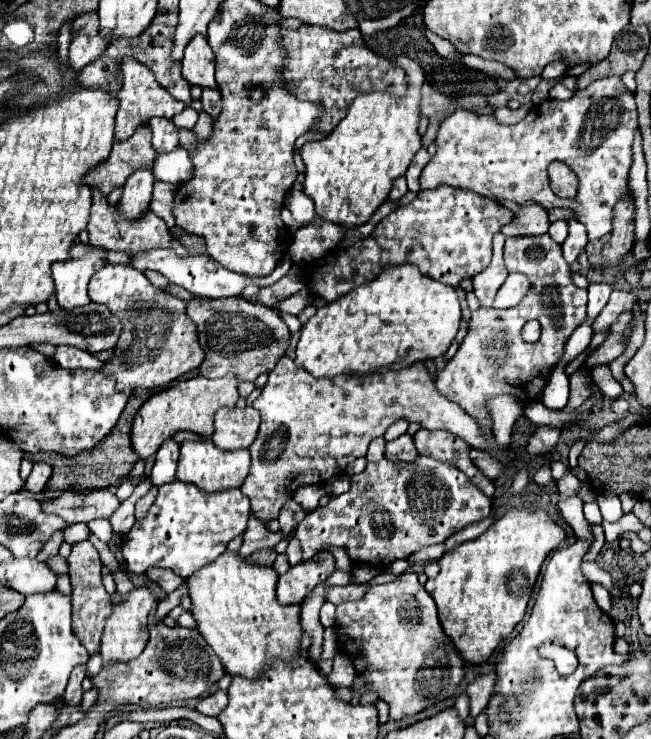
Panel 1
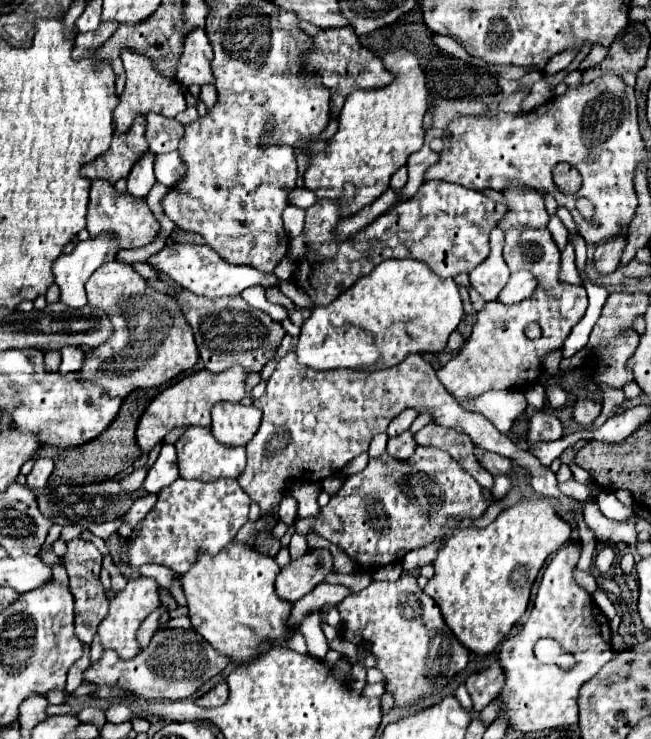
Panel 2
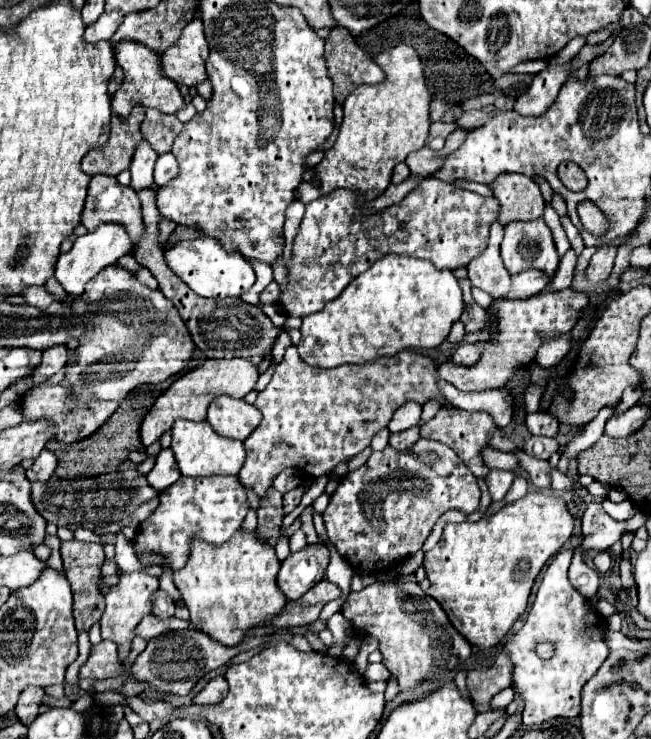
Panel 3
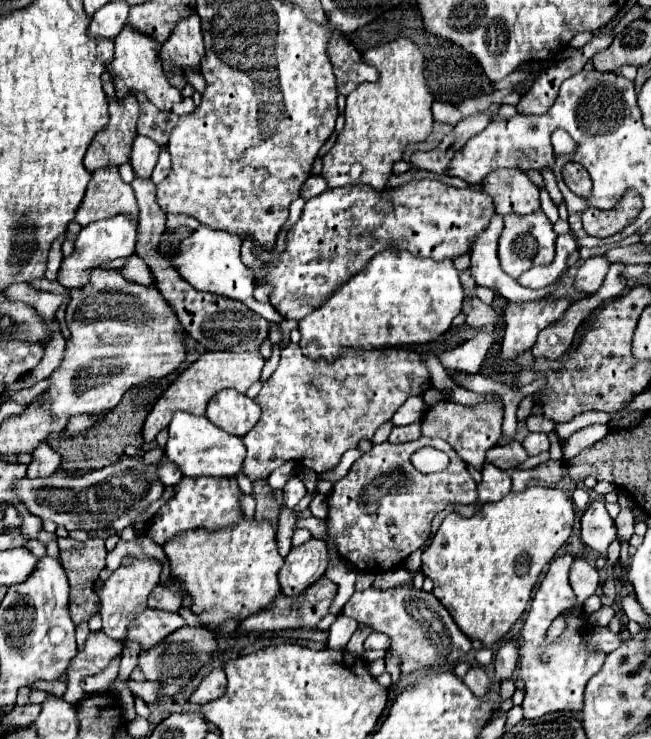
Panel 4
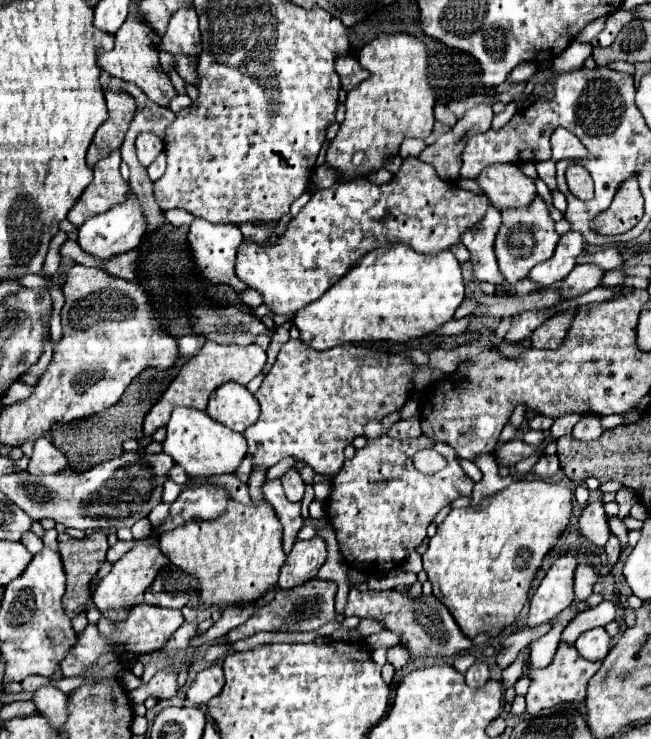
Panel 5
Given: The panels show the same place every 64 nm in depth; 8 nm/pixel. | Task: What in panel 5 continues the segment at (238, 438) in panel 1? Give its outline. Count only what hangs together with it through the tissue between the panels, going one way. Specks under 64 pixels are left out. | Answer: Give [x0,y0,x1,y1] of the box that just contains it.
[206,382,260,432]

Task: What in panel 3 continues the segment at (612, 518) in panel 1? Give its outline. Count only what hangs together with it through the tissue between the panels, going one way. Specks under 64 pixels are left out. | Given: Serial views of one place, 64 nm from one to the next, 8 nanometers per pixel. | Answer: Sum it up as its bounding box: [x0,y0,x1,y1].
[602,500,632,520]

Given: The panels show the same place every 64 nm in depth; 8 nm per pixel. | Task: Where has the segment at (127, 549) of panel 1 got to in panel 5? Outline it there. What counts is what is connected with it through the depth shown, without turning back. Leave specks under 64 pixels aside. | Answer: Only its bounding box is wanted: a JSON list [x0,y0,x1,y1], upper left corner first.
[156,484,230,534]

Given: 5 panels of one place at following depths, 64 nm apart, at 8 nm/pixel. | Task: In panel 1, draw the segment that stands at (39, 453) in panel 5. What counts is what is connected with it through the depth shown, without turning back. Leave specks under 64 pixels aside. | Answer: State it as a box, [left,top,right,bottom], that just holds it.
[24,462,52,492]

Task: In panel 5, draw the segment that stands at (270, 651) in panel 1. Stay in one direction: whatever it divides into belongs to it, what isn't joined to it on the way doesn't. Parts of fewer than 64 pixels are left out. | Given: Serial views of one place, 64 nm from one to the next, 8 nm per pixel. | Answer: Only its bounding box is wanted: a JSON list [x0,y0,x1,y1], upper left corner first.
[160,500,286,610]

